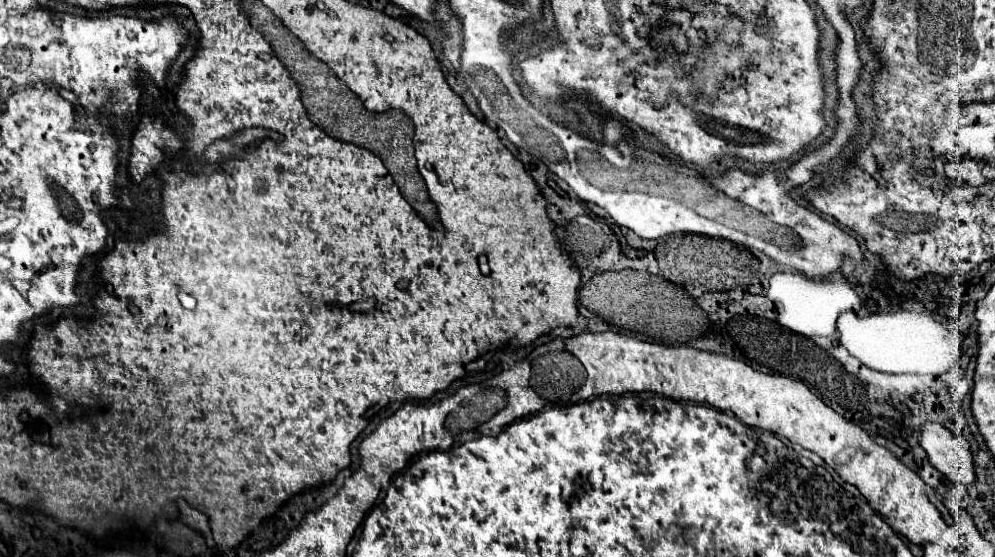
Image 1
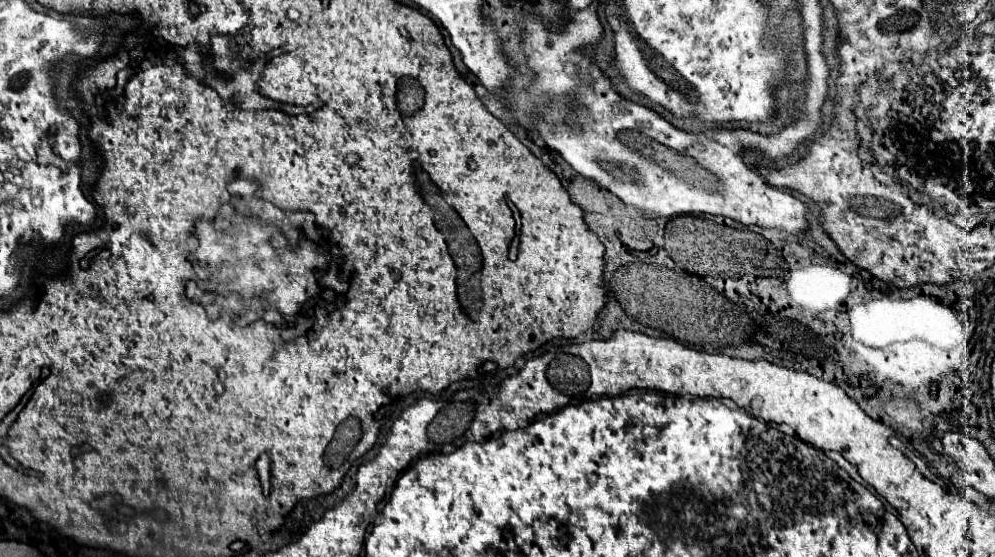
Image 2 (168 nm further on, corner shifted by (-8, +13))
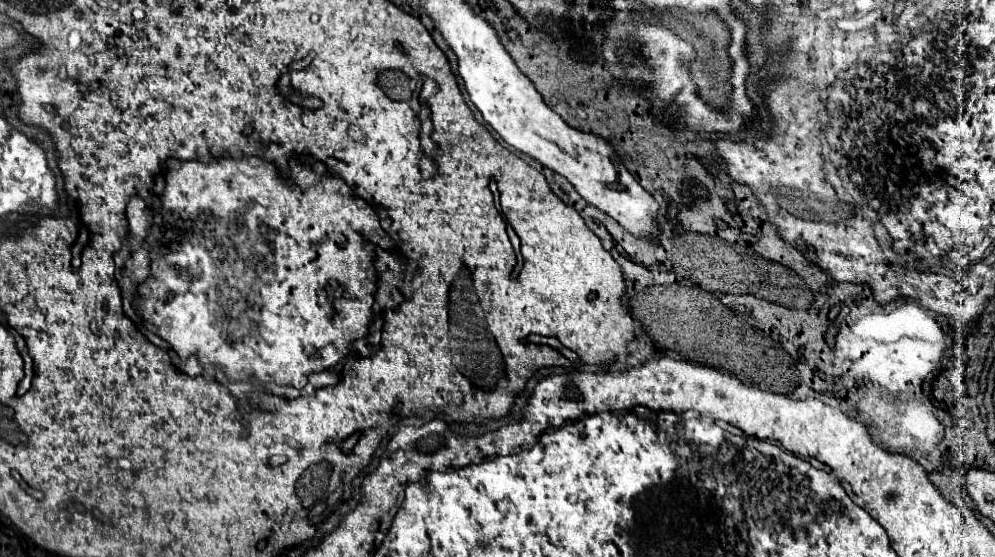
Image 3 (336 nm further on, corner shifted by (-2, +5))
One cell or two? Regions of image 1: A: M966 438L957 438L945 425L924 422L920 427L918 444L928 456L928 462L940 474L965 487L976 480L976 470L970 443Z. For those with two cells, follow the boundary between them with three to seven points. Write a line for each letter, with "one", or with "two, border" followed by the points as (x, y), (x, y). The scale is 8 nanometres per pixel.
A: one

